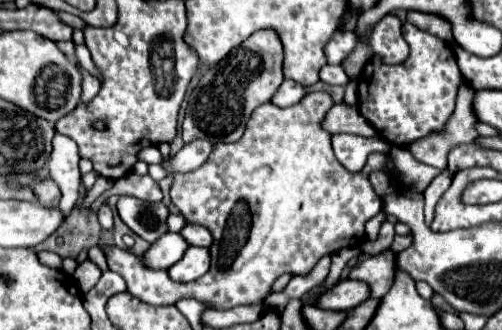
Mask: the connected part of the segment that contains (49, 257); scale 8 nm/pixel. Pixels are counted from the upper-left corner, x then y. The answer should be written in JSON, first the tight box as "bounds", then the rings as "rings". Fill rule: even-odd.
{"bounds":[38,252,62,270],"rings":[[[40,252],[38,258],[40,258],[40,262],[46,264],[46,266],[56,268],[56,270],[62,270],[62,258],[60,258],[58,254],[54,254],[54,252]]]}

